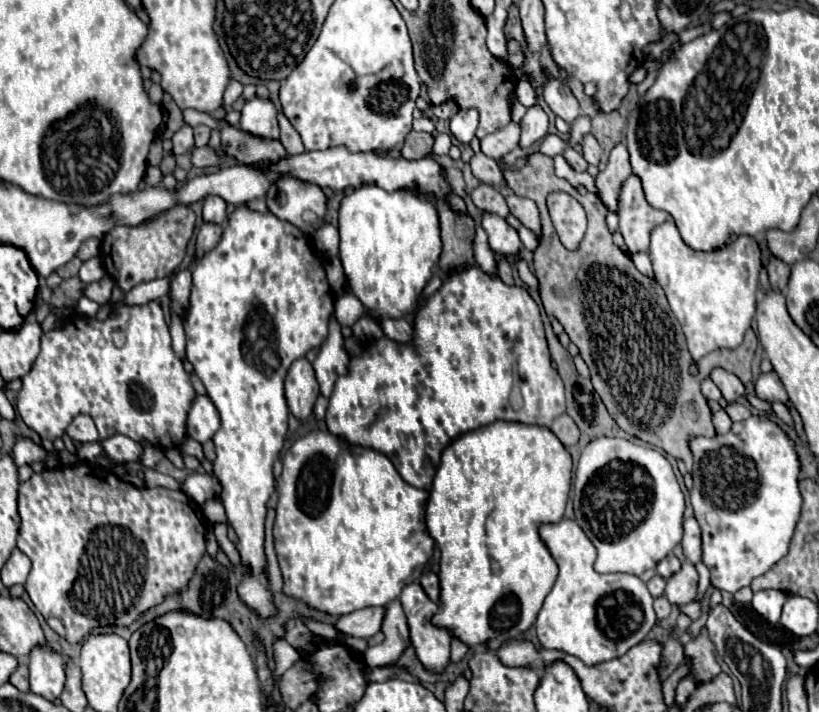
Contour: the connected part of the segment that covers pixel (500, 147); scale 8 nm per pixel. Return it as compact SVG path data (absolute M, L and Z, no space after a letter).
M511 122L503 130L497 130L481 138L481 152L493 160L499 160L519 144L519 138L521 138L521 128L517 122Z

